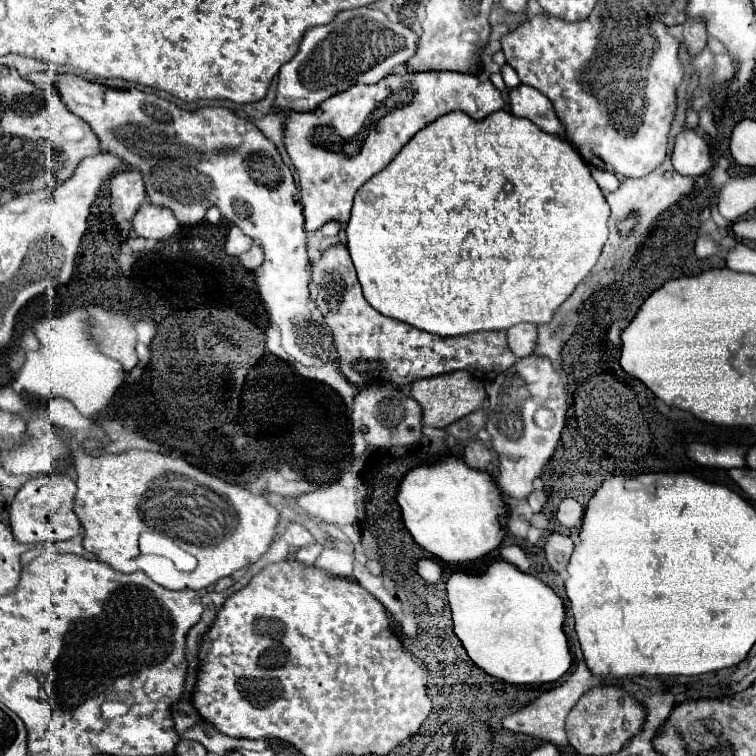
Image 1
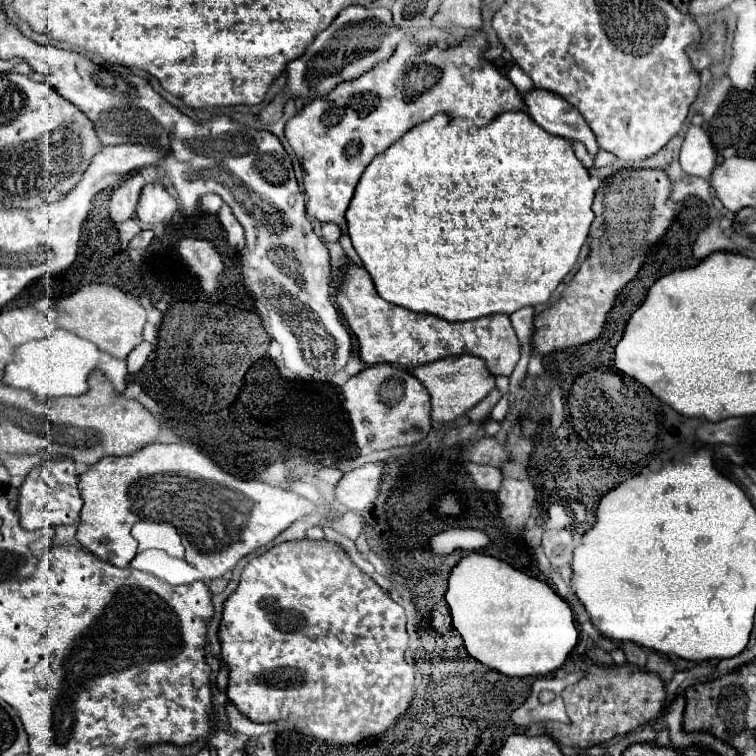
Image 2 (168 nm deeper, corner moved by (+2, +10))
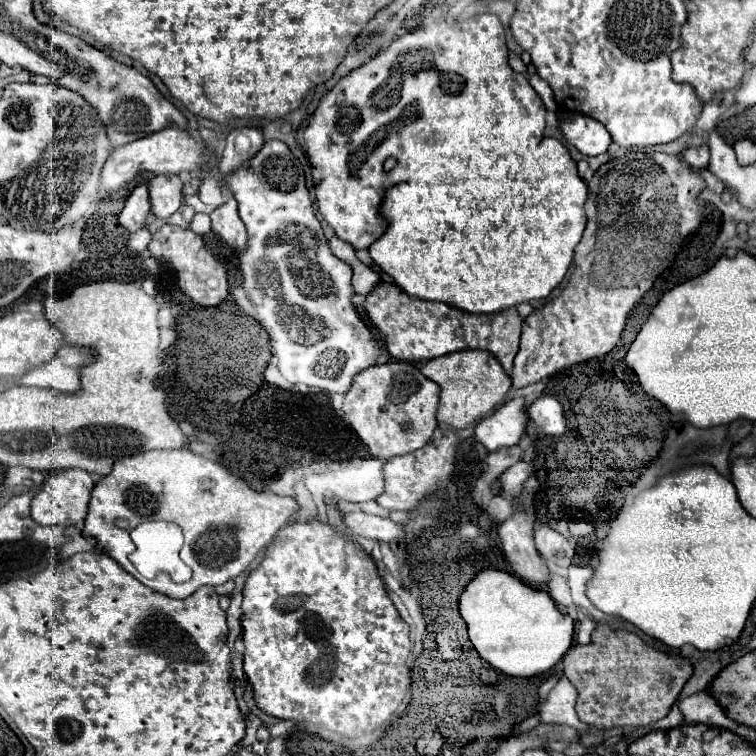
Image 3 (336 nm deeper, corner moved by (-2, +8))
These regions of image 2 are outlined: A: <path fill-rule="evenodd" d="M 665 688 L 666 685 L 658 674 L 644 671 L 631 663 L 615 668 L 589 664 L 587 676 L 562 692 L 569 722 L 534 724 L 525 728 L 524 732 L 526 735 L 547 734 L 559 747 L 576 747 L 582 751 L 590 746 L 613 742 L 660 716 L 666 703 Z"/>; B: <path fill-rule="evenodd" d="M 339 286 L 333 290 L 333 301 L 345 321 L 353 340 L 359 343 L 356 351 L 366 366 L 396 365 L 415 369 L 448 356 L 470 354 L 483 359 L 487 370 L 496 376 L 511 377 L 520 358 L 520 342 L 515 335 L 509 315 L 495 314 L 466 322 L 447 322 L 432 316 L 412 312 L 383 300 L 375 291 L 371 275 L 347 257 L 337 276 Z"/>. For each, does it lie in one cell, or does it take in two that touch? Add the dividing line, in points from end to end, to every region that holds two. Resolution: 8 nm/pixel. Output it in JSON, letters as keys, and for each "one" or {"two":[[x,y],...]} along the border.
{"A":"one","B":"one"}

